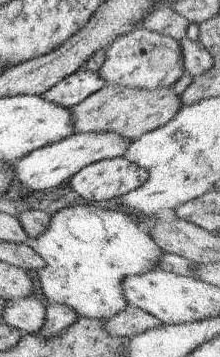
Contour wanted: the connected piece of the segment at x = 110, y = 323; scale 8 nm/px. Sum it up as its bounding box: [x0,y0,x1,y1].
[105,306,163,339]

